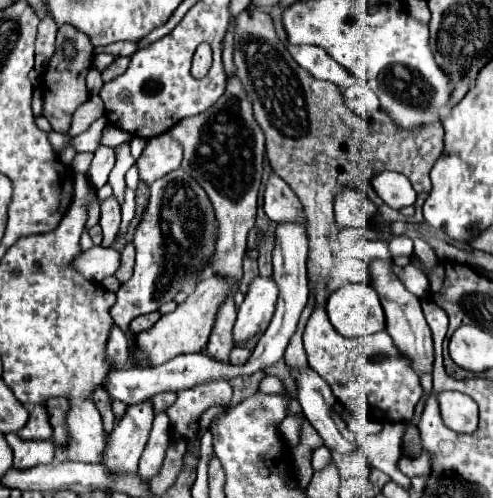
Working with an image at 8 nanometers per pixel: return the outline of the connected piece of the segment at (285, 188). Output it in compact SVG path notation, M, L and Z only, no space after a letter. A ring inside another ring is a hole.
M273 171L265 185L263 211L271 221L285 221L285 219L305 221L305 211L301 207L301 201L297 199L297 195L293 195L289 185Z

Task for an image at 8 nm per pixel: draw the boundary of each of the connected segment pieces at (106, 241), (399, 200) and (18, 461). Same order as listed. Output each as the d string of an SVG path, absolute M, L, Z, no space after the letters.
M111 195L109 199L105 199L101 203L101 229L103 229L103 247L109 247L119 231L119 223L121 223L121 205L119 201Z
M383 171L377 177L373 177L373 187L377 195L393 209L403 209L415 203L415 191L409 179L401 173Z
M15 433L5 437L13 449L13 469L31 469L53 461L55 445L51 441L23 441Z

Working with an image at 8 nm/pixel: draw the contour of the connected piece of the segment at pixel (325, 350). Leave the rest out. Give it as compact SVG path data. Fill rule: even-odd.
M319 307L307 321L303 343L309 365L329 383L339 403L351 407L351 399L365 395L367 415L377 419L377 423L409 423L413 419L425 391L411 369L411 361L397 351L387 331L353 339L341 337L329 323L325 309Z

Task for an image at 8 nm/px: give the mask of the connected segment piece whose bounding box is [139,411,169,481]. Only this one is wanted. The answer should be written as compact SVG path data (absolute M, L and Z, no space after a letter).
M161 411L155 415L151 437L149 437L145 451L141 455L141 461L139 461L139 475L143 479L149 481L159 471L163 457L165 457L167 443L169 443L169 417L165 411Z

